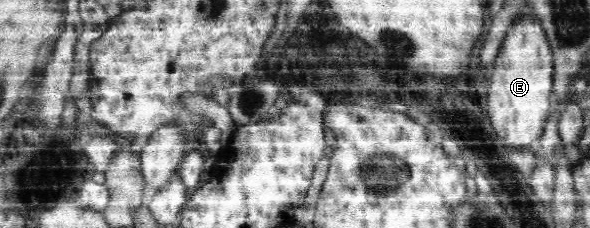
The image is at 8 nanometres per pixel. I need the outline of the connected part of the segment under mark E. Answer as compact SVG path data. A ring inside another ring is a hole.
M523 20L515 26L501 46L497 62L493 63L493 76L488 86L487 118L499 140L511 152L532 151L545 134L545 125L551 114L549 94L554 88L554 62L552 48L540 25Z

